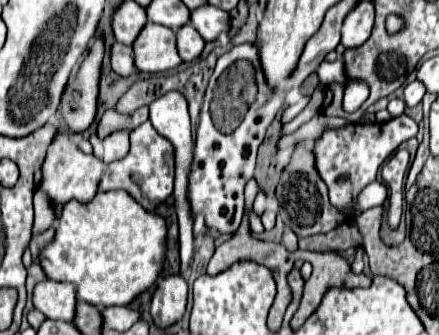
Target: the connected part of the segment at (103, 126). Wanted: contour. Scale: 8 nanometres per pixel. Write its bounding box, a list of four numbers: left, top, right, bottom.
[96,105,148,139]

